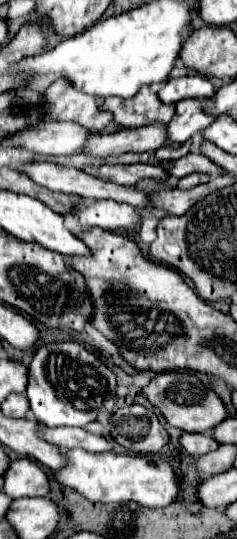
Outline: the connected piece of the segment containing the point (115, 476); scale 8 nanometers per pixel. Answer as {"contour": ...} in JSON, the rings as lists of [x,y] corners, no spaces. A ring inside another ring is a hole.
{"contour":[[[61,449],[67,465],[53,471],[55,481],[61,487],[69,487],[81,493],[91,503],[139,503],[149,509],[167,507],[181,493],[181,483],[167,461],[153,463],[143,455],[121,455],[113,451],[89,453],[85,449]]]}

